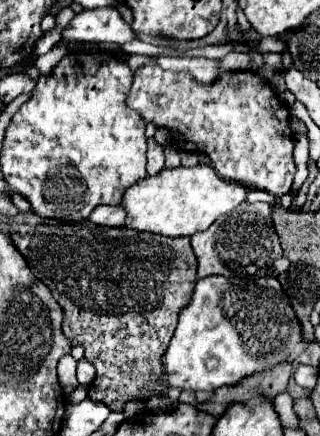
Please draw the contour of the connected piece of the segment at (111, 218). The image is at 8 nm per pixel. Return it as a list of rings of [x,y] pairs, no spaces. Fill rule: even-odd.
[[[98,206],[92,214],[90,220],[100,226],[112,226],[112,228],[122,228],[124,226],[124,208],[122,206]]]

